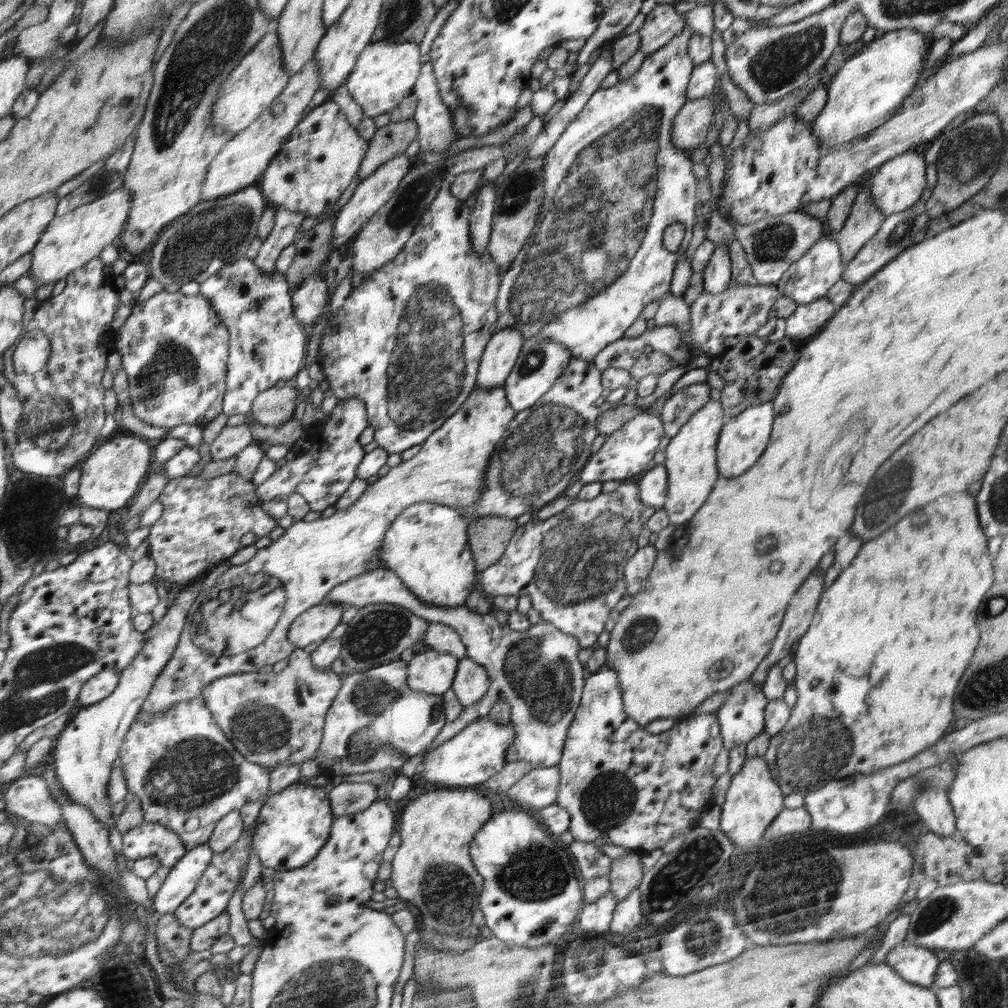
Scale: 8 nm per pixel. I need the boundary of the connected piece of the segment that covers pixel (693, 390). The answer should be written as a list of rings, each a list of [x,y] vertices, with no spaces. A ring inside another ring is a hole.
[[[707,382],[695,383],[671,395],[664,403],[661,411],[661,421],[666,436],[672,438],[683,424],[708,402],[711,386]]]

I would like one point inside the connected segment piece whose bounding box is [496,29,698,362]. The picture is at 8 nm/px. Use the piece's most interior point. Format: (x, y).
(614, 181)

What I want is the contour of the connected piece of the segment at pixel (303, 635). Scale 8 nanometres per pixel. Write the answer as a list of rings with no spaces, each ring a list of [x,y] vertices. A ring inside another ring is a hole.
[[[320,603],[312,606],[307,613],[296,618],[289,629],[289,641],[299,648],[304,648],[312,642],[322,642],[342,618],[340,605]]]

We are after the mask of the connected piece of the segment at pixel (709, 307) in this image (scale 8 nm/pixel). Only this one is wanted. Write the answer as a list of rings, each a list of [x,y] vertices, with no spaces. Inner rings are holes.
[[[731,284],[720,294],[710,294],[705,290],[691,304],[691,329],[682,335],[680,342],[689,350],[698,347],[705,352],[710,359],[725,353],[736,346],[742,338],[754,335],[770,316],[770,308],[779,298],[777,285],[734,285]],[[754,308],[760,308],[754,313]]]

